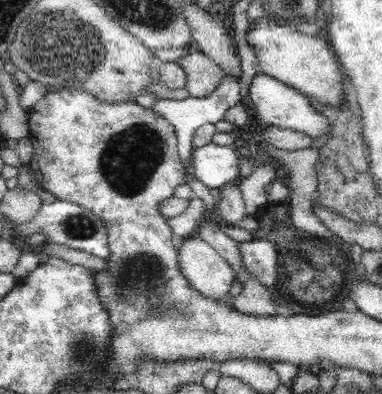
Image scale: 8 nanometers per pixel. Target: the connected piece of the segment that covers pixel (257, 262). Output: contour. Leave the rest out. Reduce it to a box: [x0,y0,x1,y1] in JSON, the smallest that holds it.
[237,239,280,288]

